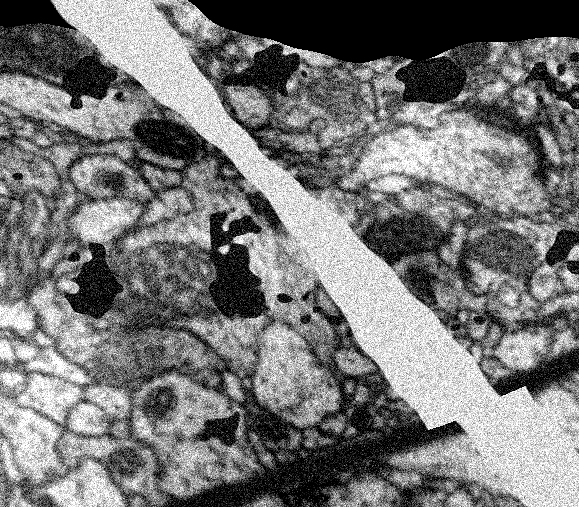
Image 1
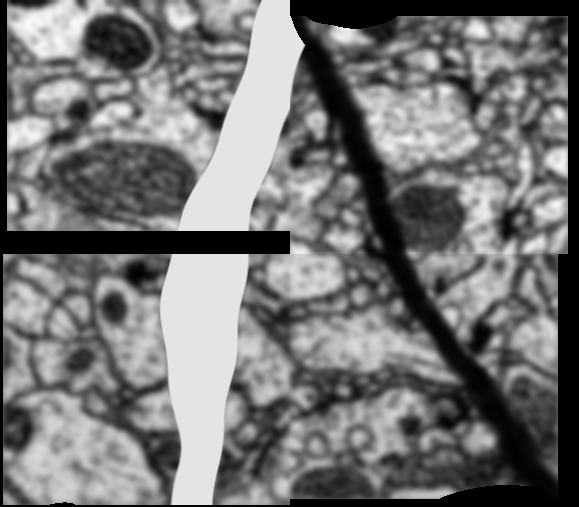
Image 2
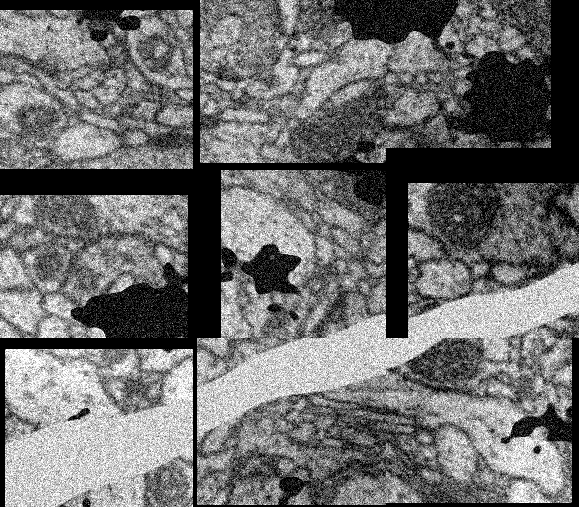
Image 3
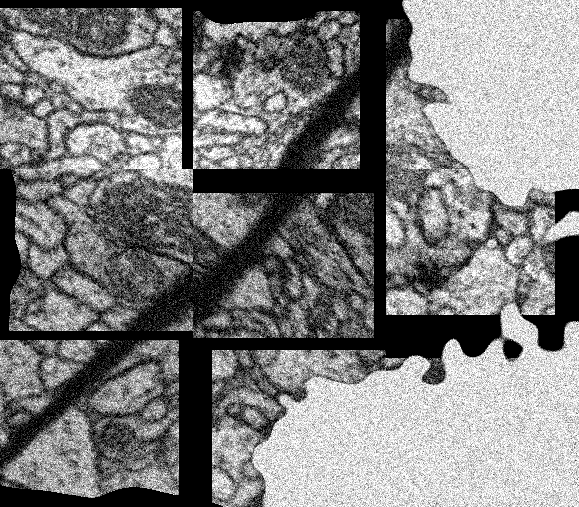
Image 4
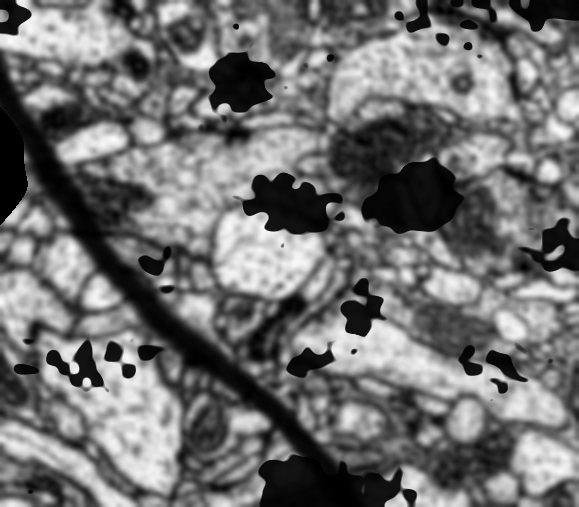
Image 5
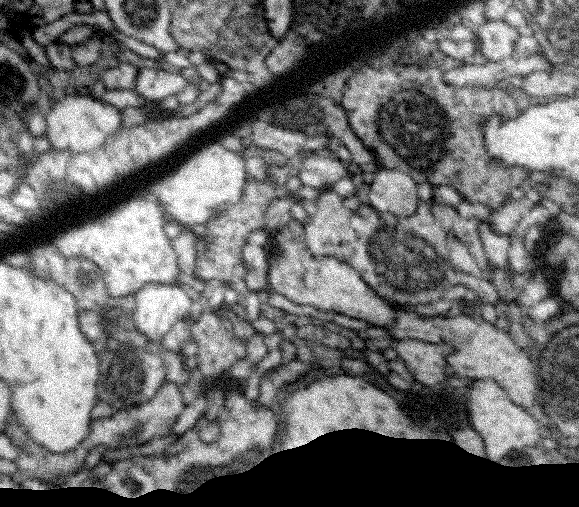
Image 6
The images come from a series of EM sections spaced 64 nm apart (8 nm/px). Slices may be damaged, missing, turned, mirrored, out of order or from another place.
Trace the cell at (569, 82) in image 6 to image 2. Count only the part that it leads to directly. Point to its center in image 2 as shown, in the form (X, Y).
(556, 210)

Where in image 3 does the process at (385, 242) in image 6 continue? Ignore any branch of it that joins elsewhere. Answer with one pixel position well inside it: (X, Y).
(453, 360)

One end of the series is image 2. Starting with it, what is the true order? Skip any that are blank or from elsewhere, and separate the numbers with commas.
2, 4, 1, 5, 3, 6

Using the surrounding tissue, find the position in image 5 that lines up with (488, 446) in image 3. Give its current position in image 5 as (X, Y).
(497, 403)

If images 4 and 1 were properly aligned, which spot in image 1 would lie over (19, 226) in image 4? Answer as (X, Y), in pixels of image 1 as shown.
(5, 327)

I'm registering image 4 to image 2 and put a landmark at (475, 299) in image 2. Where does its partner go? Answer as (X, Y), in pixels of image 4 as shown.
(472, 300)

